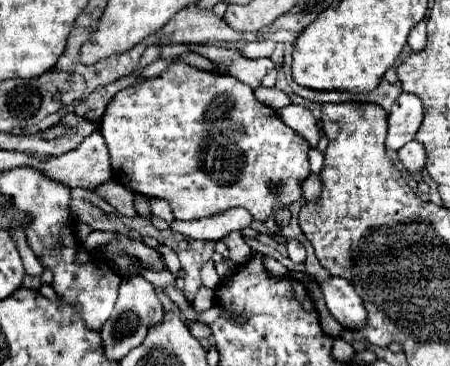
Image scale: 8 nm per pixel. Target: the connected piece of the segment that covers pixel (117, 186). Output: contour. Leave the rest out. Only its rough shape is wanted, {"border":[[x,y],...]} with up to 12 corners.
{"border":[[113,179],[95,191],[123,217],[139,217],[133,193]]}

